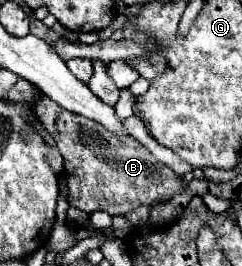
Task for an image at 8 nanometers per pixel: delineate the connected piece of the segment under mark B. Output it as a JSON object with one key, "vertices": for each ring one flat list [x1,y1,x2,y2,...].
{"vertices":[[63,110,59,114,57,120,57,148,63,154,65,160,65,172,67,172,67,186,69,186,69,204,91,214,97,210,103,210,111,216,119,216,119,214,127,214,133,212,137,206,149,206,153,202,157,202,159,198,171,200,173,196,181,194,187,188,187,182,183,182,183,176,177,176,171,168,167,168,163,162,159,162,145,146,141,146,135,140,129,140,129,144,125,144,119,136,111,136,111,132,107,132,99,122,83,118,79,114,71,114,67,110]]}

